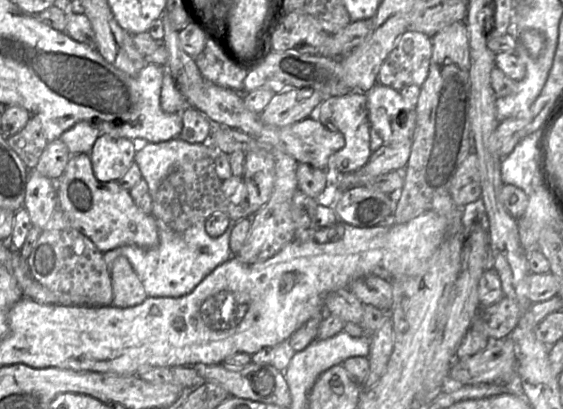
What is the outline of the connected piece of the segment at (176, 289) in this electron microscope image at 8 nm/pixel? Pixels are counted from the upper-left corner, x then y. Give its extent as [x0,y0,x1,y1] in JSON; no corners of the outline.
[104,220,237,298]

